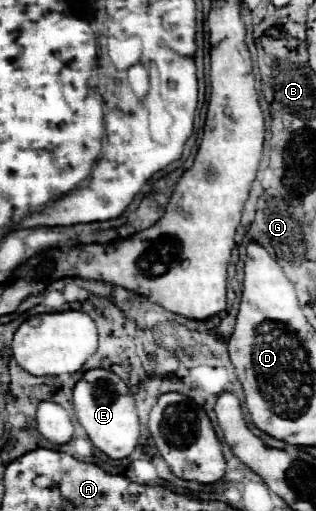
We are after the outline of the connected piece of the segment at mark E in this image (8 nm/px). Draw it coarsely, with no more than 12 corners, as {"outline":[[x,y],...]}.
{"outline":[[105,368],[83,372],[79,424],[119,460],[139,440],[135,400]]}

